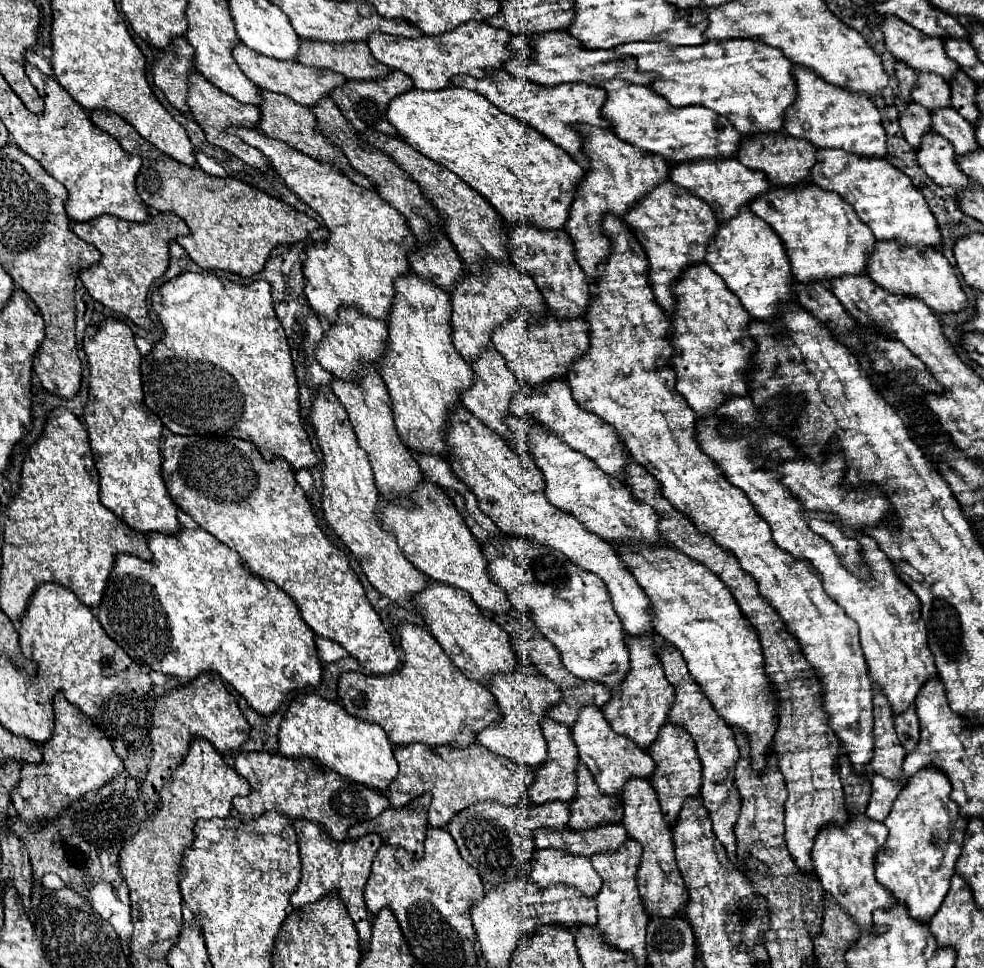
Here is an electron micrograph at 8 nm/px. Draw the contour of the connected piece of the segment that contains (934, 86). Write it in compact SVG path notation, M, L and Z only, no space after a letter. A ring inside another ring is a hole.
M918 73L918 83L912 89L912 99L926 109L950 107L950 85L942 77L930 77L930 73Z

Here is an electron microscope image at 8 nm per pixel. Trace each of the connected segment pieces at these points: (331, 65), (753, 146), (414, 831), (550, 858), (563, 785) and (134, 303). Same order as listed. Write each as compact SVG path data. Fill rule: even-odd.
M302 41L298 63L330 69L352 81L376 81L386 77L390 69L376 61L366 43L318 43Z
M786 131L778 133L778 137L744 137L742 149L738 149L738 161L748 169L764 171L768 181L776 187L794 187L808 183L810 171L816 163L816 149L808 141L790 137Z
M426 793L414 799L410 805L402 809L386 809L376 819L358 823L348 829L348 839L360 839L370 833L378 833L384 843L396 843L398 847L414 853L414 857L422 855L422 845L428 829L428 807L432 797Z
M554 849L534 851L530 879L538 889L548 889L556 883L566 883L582 891L590 899L596 899L598 891L602 889L602 879L594 873L590 859L558 853Z
M548 717L542 721L542 733L544 739L548 743L548 759L542 765L542 769L536 771L536 779L530 787L530 797L536 805L544 805L548 801L564 801L570 803L576 797L576 767L578 767L578 751L576 751L576 743L570 735L570 729L562 729L562 725L558 725L556 721L550 721Z
M154 213L146 223L130 223L114 215L102 215L84 223L72 221L70 227L82 241L94 245L102 253L98 265L80 273L88 293L104 307L122 313L138 327L152 331L154 323L146 309L148 289L168 269L170 241L178 239L180 235L190 235L190 229L184 225L184 221L176 213Z

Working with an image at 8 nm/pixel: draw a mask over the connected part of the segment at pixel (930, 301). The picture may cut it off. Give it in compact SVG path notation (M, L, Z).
M878 243L878 249L874 249L874 261L870 261L868 275L884 291L918 299L938 315L960 313L968 303L954 269L946 261L946 257L934 249L898 249L898 245Z

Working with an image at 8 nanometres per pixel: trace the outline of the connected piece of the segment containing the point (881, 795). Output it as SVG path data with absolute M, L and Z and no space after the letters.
M872 775L872 797L866 809L866 817L872 821L884 821L886 815L890 813L892 801L896 799L896 783L882 779L880 775Z

